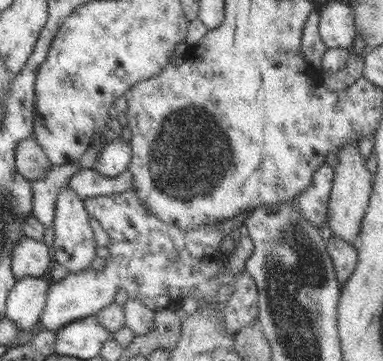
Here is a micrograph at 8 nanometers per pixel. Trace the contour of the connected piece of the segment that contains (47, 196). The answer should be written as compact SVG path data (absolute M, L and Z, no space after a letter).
M74 163L63 166L52 165L48 175L32 180L32 191L34 191L34 215L42 220L46 228L54 228L56 217L56 204L60 190L69 186L73 174L82 170L82 165Z

